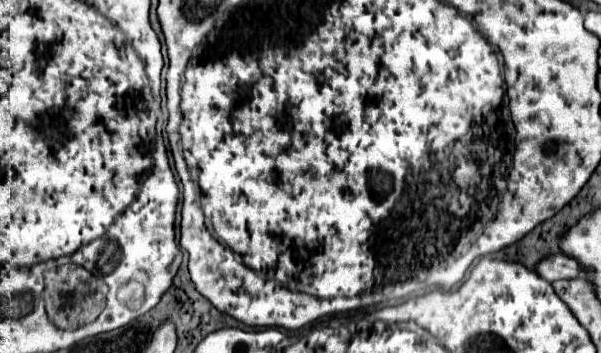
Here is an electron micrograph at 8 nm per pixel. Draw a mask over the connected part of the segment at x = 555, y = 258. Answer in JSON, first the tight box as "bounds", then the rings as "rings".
{"bounds":[534,253,580,283],"rings":[[[556,253],[556,255],[550,255],[550,257],[544,257],[538,261],[536,269],[534,269],[542,279],[546,279],[548,283],[556,281],[556,279],[574,279],[580,275],[580,269],[578,269],[578,263],[562,253]]]}

